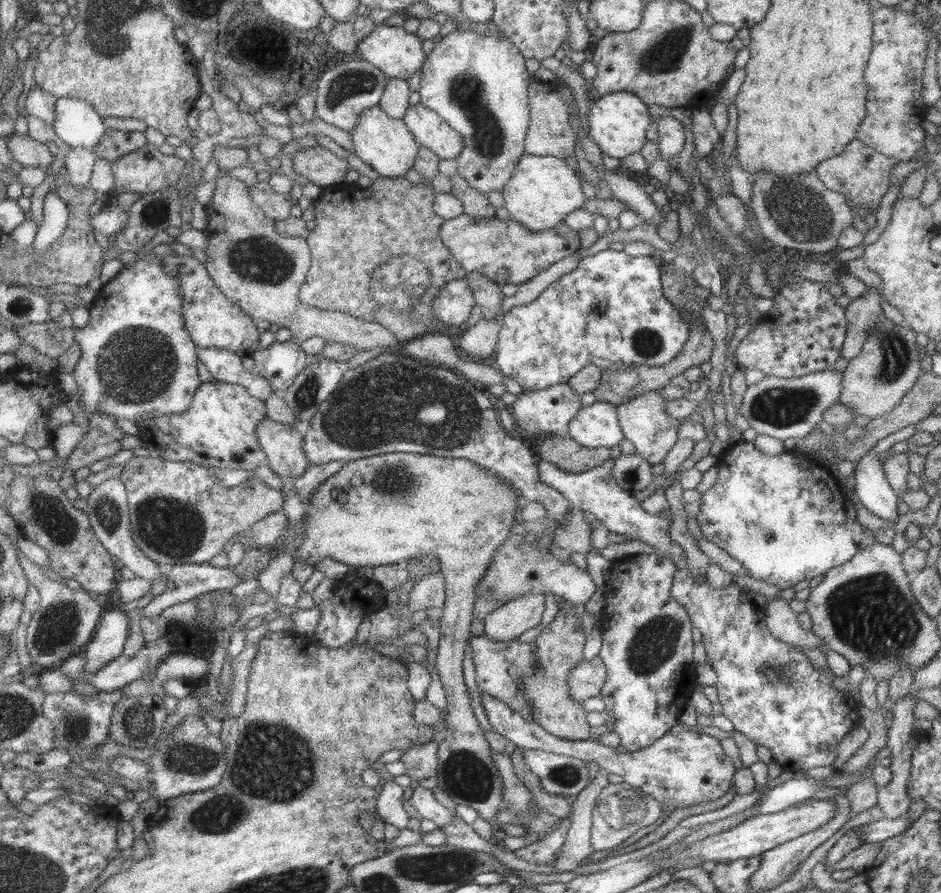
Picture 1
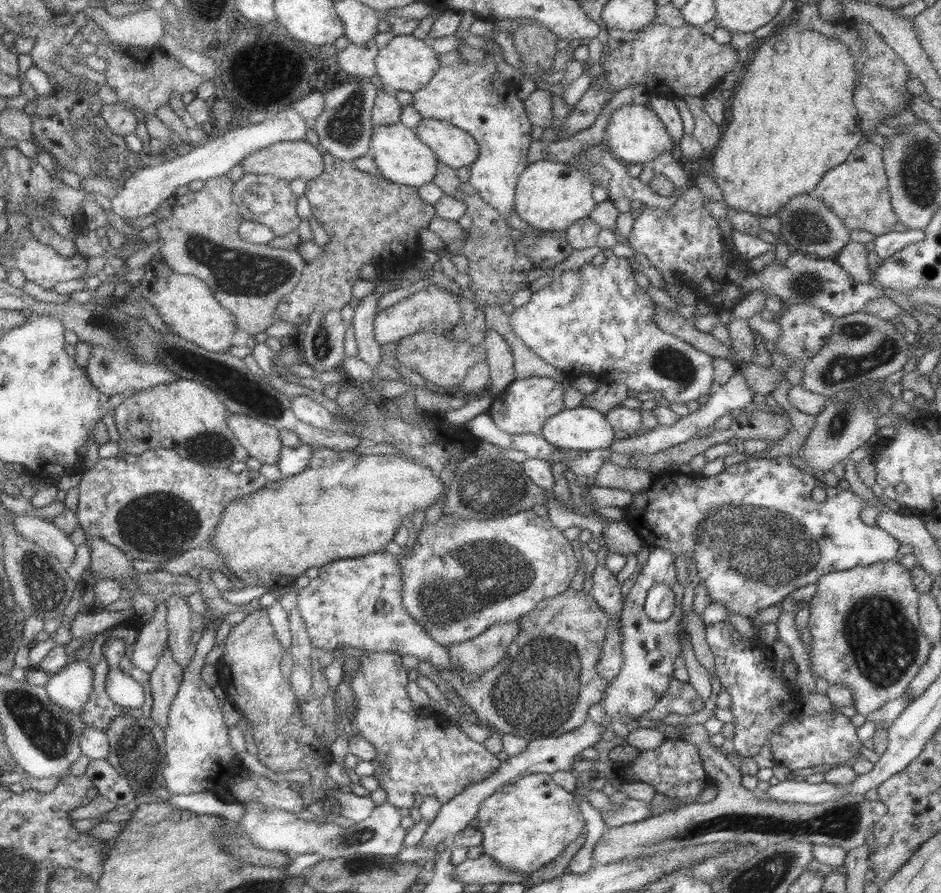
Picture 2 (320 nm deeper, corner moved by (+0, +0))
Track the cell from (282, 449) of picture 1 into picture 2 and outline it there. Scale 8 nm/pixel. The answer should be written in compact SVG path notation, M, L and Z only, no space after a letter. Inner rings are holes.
M235 413L227 414L226 423L250 458L276 466L282 444L275 427Z

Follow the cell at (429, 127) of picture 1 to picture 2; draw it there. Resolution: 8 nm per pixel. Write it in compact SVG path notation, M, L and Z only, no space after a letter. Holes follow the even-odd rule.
M422 118L413 129L417 139L434 152L438 162L453 170L469 166L479 154L472 136L443 120Z

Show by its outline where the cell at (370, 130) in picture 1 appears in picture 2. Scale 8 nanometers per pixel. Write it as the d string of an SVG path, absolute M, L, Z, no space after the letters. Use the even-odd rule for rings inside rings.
M400 122L373 128L369 136L369 150L374 156L379 174L395 184L418 189L423 184L432 182L435 176L438 160L434 152L417 139L414 129L407 128Z

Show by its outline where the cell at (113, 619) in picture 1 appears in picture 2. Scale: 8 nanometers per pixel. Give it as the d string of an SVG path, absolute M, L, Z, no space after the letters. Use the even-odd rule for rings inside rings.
M74 660L68 664L63 670L55 672L44 684L44 689L46 690L49 700L59 706L59 708L64 708L69 712L78 711L89 696L89 691L91 690L92 681L92 668L86 660Z

